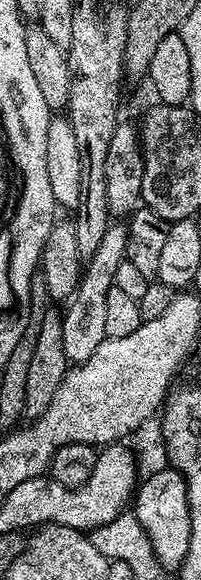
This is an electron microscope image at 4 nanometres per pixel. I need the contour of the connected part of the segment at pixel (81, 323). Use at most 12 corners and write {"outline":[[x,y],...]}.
{"outline":[[110,223],[62,315],[70,365],[106,340],[107,290],[125,260],[128,227]]}

